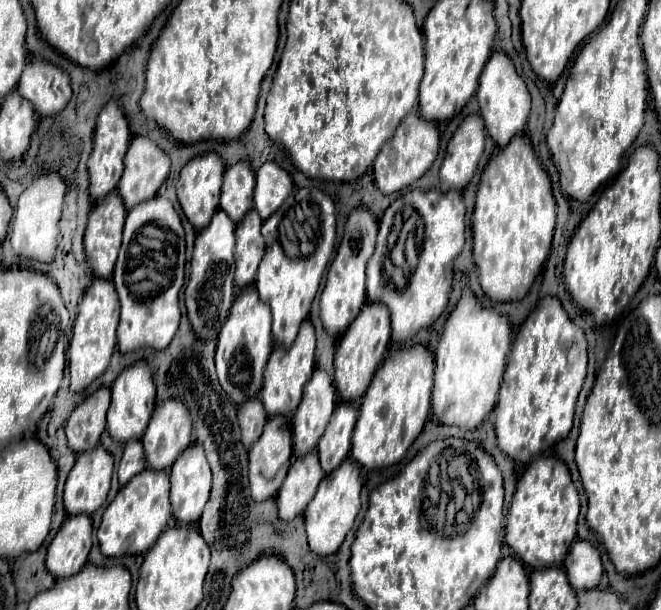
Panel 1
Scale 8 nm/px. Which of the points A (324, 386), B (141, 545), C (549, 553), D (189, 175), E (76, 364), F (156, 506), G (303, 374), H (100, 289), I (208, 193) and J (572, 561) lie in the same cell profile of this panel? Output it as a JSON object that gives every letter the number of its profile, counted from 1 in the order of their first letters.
{"A":1,"B":2,"C":3,"D":4,"E":5,"F":2,"G":6,"H":5,"I":4,"J":7}

